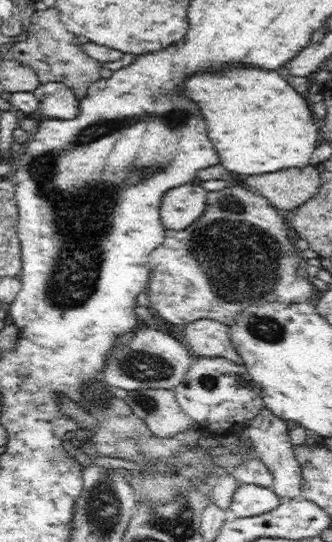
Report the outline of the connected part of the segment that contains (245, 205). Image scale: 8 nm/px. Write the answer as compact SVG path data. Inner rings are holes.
M231 184L218 192L208 192L206 208L202 216L181 231L165 229L162 244L150 256L150 308L160 314L166 322L184 324L212 318L232 327L244 308L252 304L300 304L316 295L310 279L298 276L304 258L295 244L288 238L288 224L284 214L277 210L260 191Z

